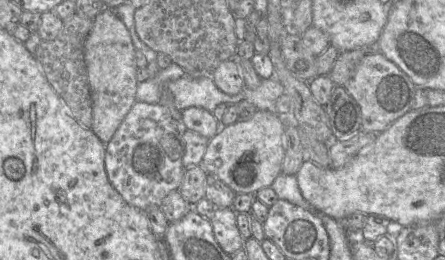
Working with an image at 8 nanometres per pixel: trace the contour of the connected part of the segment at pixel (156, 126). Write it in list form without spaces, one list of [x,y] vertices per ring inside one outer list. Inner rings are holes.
[[[159,103],[133,104],[111,140],[105,144],[104,159],[109,181],[128,204],[144,211],[149,206],[160,206],[171,191],[178,190],[185,172],[182,131],[179,122]]]

